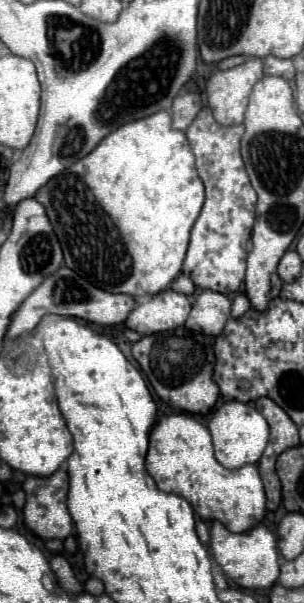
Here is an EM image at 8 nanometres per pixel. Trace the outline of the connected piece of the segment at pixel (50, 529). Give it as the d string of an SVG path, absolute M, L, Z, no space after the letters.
M59 468L55 474L45 476L45 478L31 476L25 480L23 490L27 490L27 502L23 508L23 522L39 538L63 540L71 534L73 522L71 522L71 514L67 510L67 488L69 488L69 476L67 476L65 468Z

